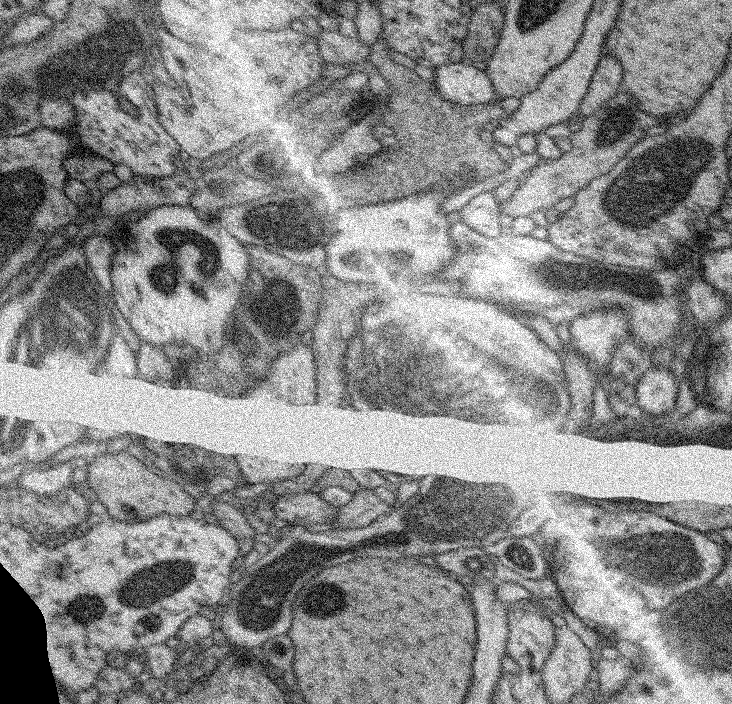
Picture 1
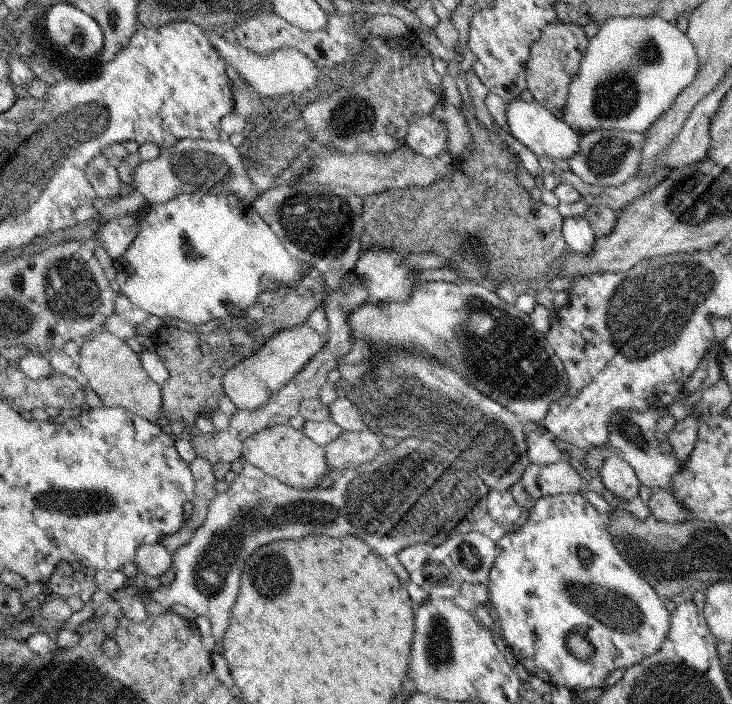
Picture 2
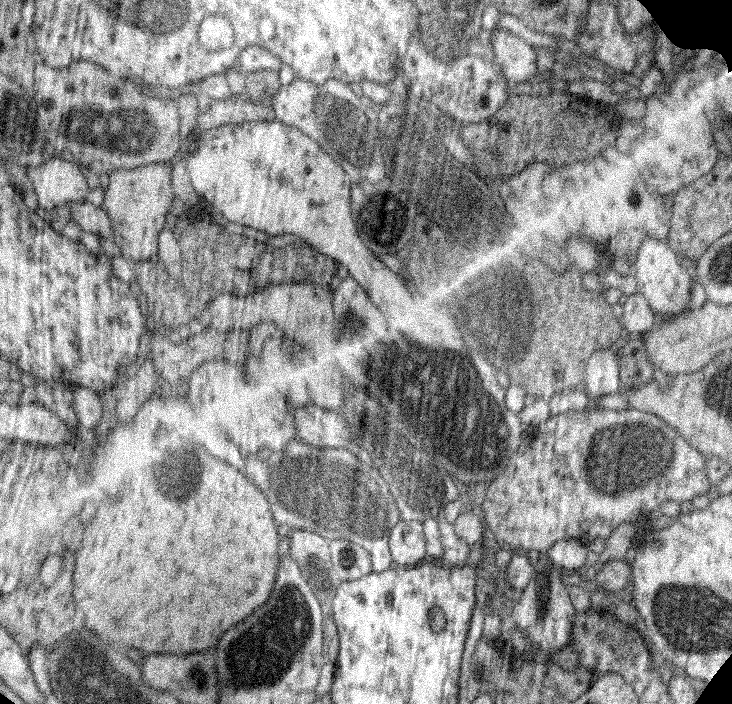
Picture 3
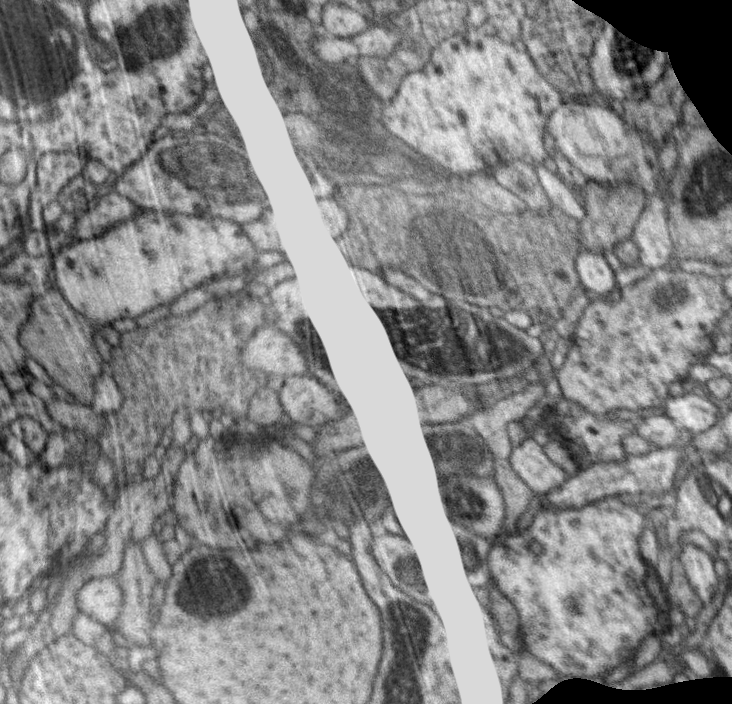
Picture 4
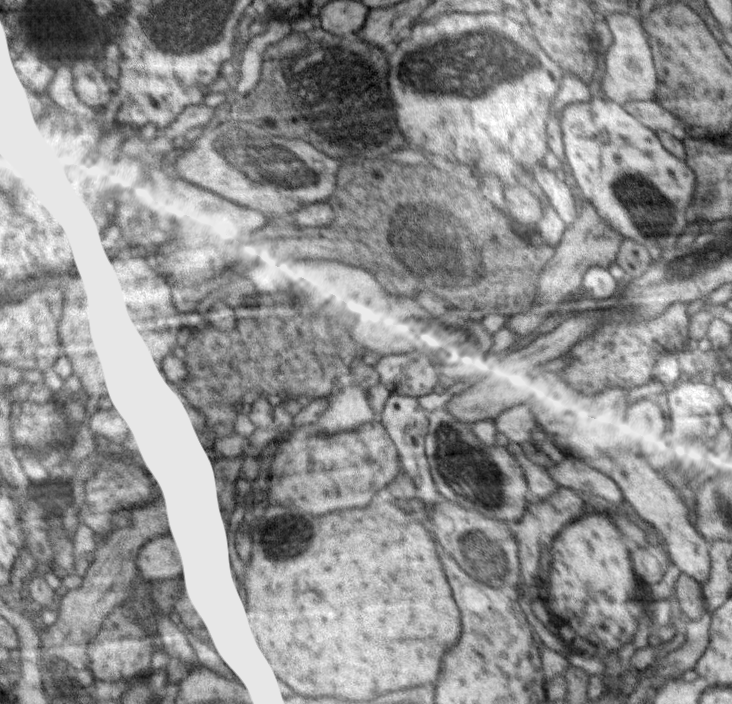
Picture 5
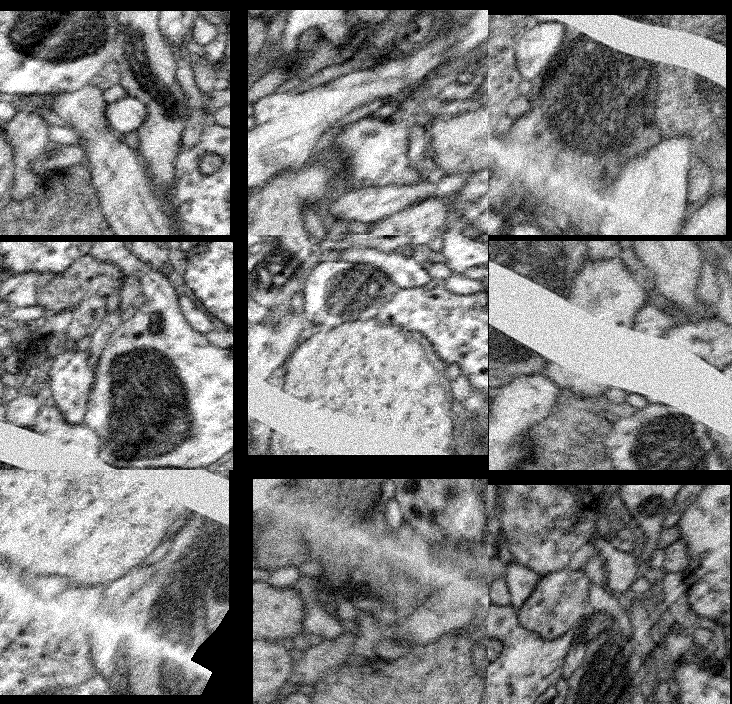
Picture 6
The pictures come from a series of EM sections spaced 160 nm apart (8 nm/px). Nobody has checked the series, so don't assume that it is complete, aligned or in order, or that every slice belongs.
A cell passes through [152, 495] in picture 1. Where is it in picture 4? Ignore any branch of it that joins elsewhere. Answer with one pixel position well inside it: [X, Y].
[63, 341]

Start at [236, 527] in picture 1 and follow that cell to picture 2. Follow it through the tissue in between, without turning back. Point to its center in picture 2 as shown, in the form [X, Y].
[207, 492]

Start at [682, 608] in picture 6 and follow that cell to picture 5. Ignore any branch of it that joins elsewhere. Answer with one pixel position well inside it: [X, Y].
[698, 638]

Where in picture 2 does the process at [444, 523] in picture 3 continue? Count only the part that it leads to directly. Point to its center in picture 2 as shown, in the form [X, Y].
[558, 479]

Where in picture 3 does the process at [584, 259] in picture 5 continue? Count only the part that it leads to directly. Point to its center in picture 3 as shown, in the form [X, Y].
[688, 343]

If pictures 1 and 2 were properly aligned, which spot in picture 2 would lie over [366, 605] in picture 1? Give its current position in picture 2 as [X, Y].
[306, 598]

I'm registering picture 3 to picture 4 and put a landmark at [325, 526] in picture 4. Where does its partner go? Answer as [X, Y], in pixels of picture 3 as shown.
[283, 494]

